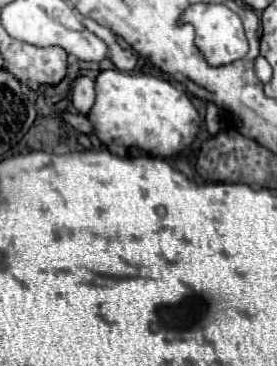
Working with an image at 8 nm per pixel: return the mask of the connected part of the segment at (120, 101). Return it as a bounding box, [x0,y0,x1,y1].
[86,70,200,158]

